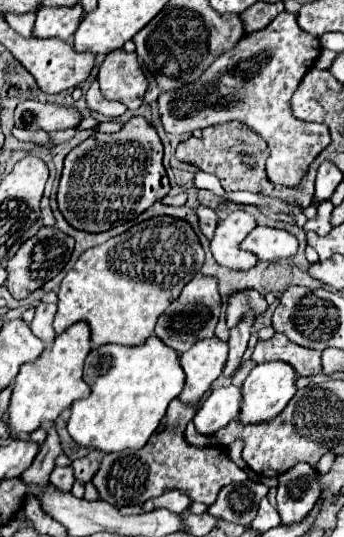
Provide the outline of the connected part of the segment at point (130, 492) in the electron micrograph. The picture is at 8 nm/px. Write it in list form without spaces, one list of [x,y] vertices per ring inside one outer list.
[[[208,390],[196,406],[186,406],[178,398],[172,400],[168,406],[168,412],[154,436],[148,440],[148,444],[140,450],[124,450],[124,452],[112,452],[102,458],[100,470],[92,478],[92,484],[98,488],[98,494],[102,500],[108,500],[114,506],[132,506],[142,504],[150,498],[156,498],[164,494],[166,490],[180,490],[184,492],[192,502],[204,502],[212,504],[216,500],[216,492],[232,482],[246,480],[246,472],[238,468],[220,446],[192,446],[184,438],[186,424],[196,416],[200,404],[208,398],[212,390]]]

